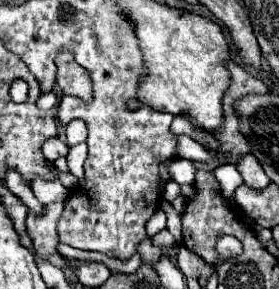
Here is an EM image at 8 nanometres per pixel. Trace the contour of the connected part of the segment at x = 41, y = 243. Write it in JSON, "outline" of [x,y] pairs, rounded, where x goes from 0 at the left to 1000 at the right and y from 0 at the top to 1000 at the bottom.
{"outline":[[[222,699],[215,706],[172,706],[158,747],[100,740],[100,754],[93,754],[93,789],[100,789],[100,810],[122,837],[122,858],[158,900],[172,893],[172,879],[201,879],[201,844],[208,844],[201,761],[215,761],[208,747],[222,727],[229,727]]]}

